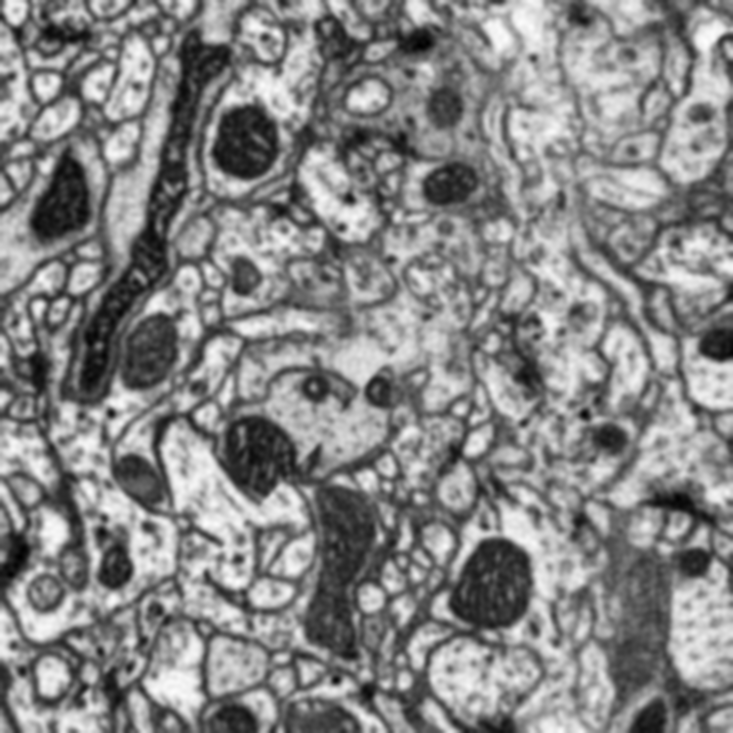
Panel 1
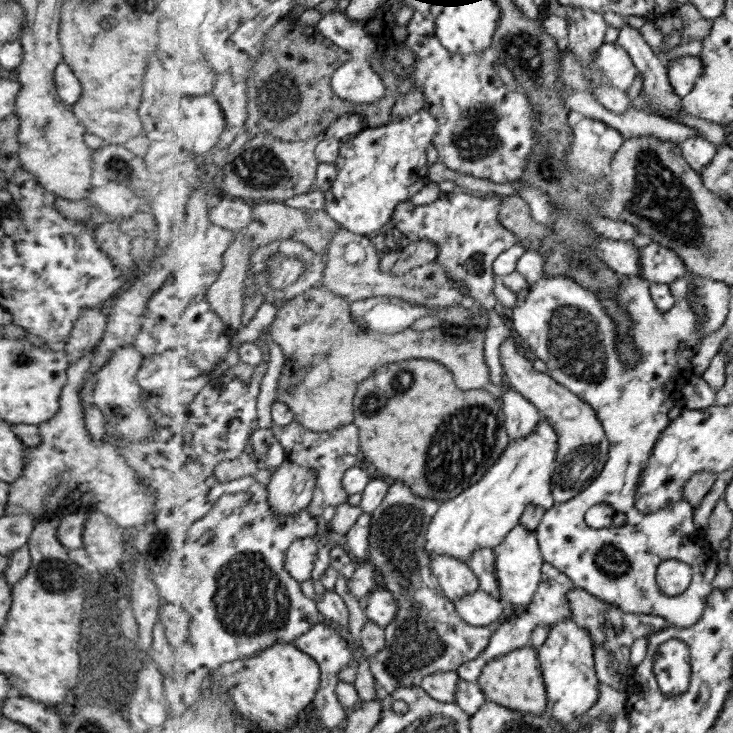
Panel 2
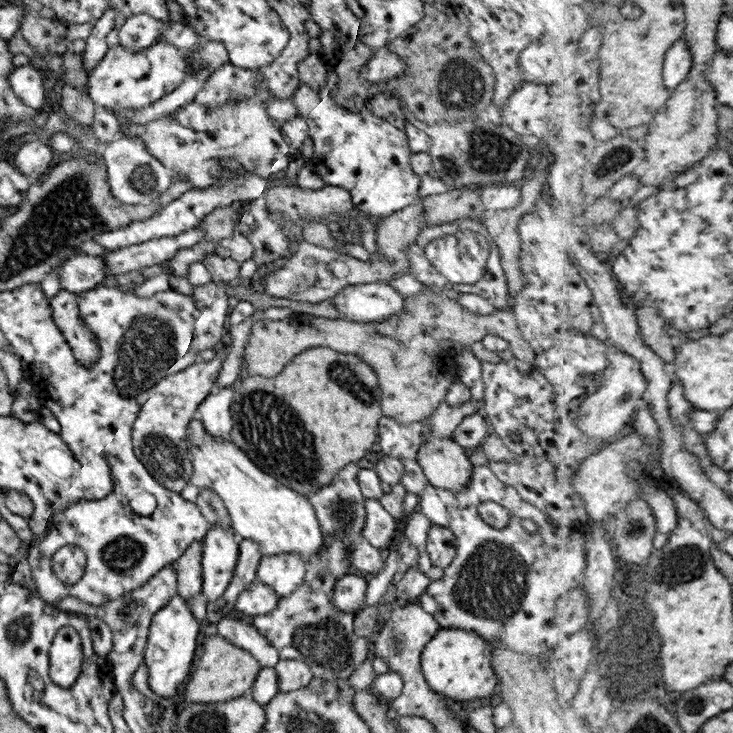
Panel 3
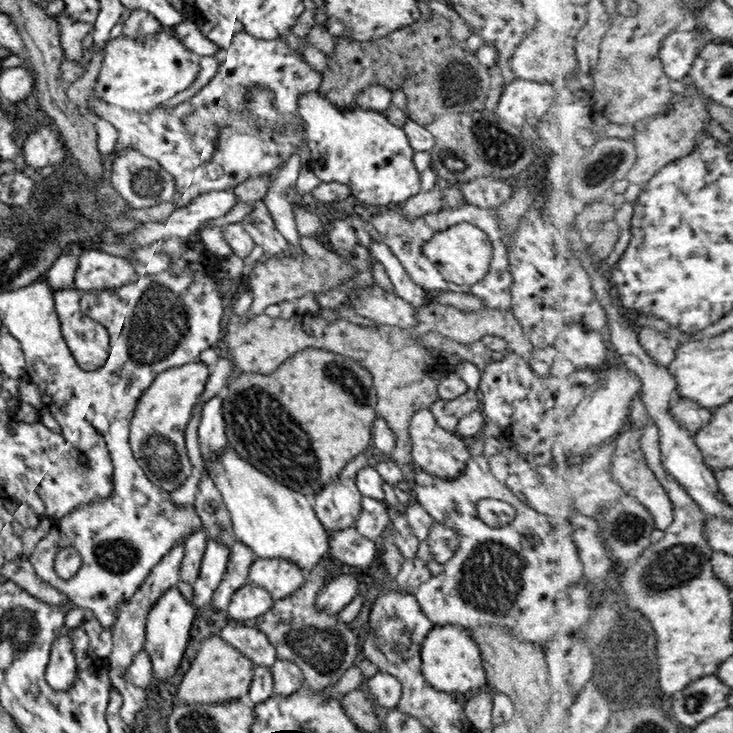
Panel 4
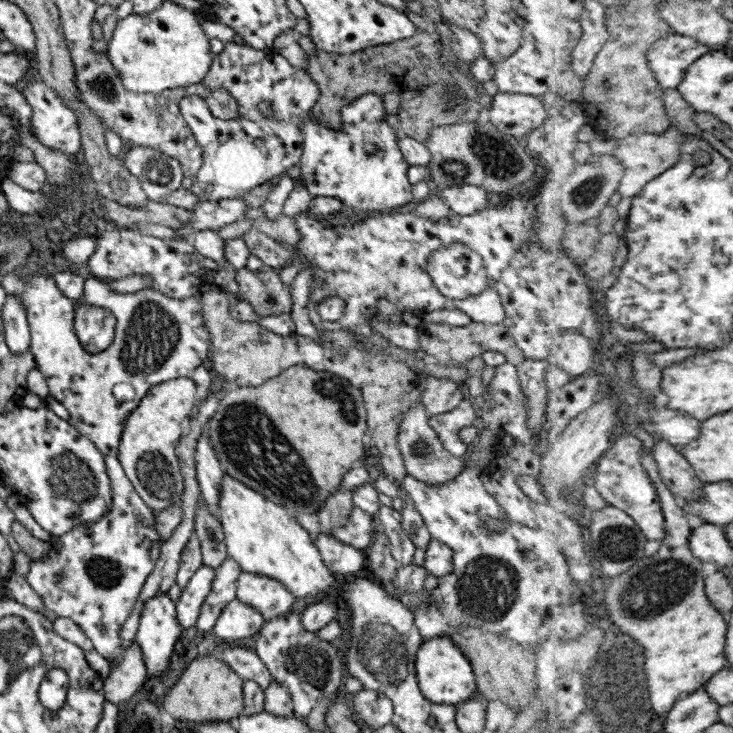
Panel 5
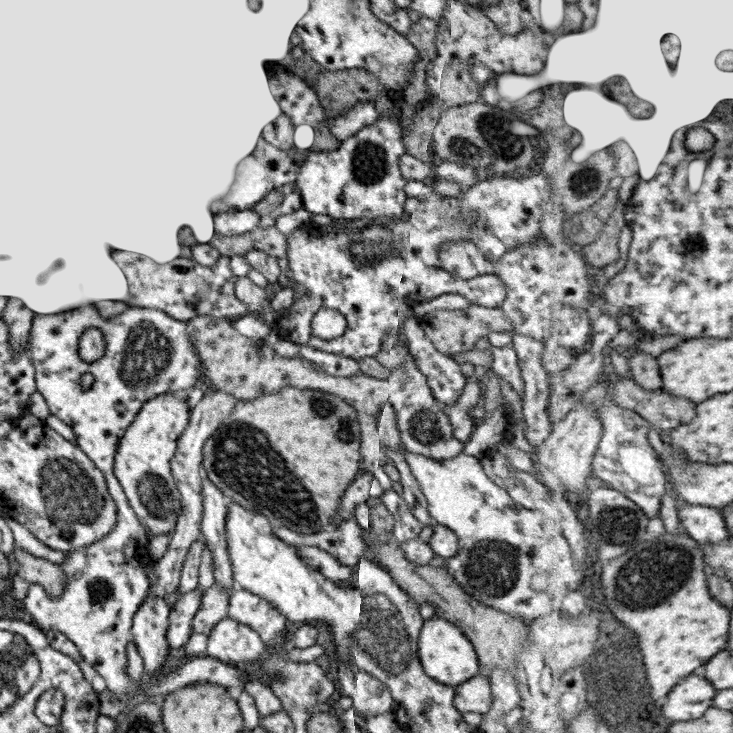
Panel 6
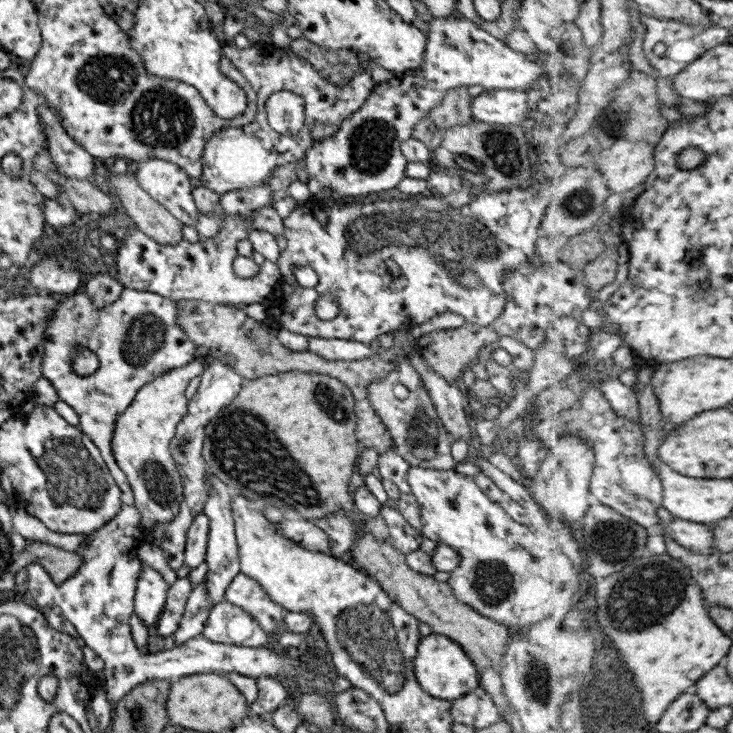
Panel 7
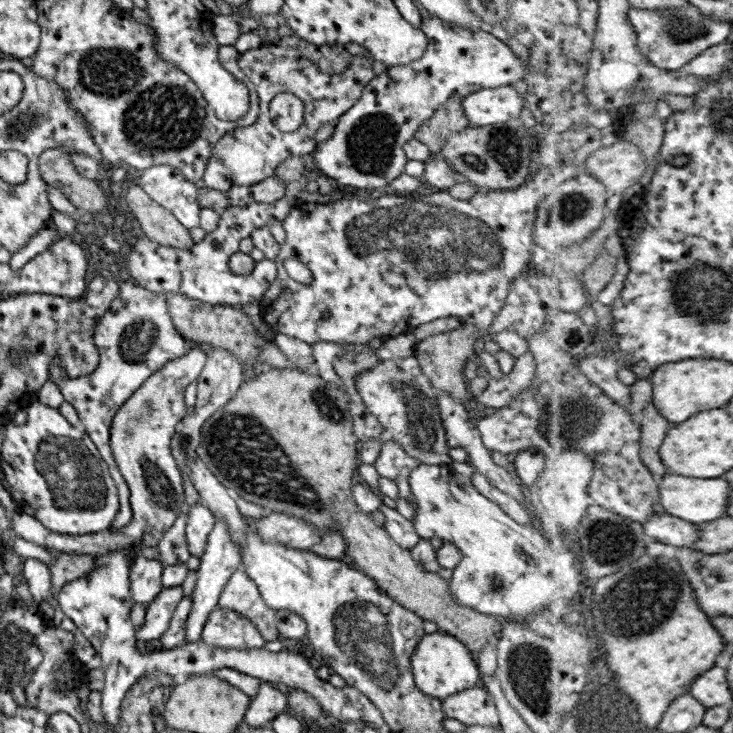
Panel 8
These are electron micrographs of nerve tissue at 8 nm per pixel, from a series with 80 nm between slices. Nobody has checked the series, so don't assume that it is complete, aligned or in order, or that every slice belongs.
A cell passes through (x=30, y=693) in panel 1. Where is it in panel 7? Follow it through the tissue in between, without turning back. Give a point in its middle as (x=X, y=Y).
(x=9, y=653)

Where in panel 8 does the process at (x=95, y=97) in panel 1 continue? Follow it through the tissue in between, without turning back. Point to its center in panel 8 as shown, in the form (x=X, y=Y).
(x=183, y=29)

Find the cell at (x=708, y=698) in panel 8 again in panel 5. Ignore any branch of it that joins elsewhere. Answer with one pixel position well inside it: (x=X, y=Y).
(x=729, y=687)

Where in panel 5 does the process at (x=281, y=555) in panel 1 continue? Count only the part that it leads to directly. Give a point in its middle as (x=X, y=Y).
(x=269, y=597)

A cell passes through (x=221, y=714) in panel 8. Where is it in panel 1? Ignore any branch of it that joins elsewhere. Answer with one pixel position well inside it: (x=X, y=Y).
(x=231, y=665)

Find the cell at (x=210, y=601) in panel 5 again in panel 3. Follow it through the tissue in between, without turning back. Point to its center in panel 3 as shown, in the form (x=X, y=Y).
(x=249, y=555)

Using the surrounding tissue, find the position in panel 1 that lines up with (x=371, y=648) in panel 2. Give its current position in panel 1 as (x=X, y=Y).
(x=373, y=636)

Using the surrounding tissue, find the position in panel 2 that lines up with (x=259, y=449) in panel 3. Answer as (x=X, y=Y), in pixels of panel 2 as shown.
(x=481, y=462)

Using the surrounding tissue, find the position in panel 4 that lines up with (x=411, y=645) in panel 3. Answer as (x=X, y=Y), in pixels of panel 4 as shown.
(x=410, y=643)

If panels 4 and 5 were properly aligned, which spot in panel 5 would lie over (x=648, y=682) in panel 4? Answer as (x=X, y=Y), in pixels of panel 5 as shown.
(x=641, y=697)

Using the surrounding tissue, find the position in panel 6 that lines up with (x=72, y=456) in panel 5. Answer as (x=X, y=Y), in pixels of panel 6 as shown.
(x=70, y=473)

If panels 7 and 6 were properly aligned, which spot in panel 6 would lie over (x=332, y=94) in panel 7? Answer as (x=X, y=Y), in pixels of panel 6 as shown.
(x=330, y=111)

